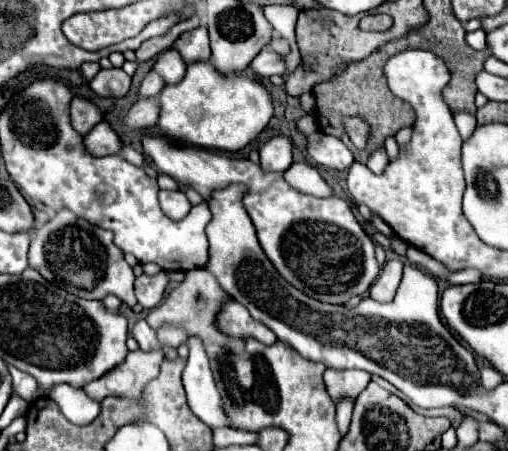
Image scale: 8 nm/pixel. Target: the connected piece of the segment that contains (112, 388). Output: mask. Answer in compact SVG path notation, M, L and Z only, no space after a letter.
M129 352L125 362L109 370L99 380L85 386L89 398L101 402L107 396L125 396L131 400L141 400L143 388L159 374L163 352Z

